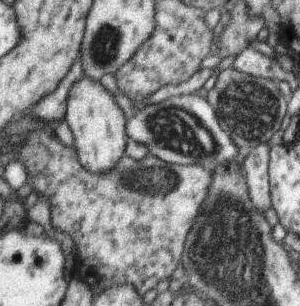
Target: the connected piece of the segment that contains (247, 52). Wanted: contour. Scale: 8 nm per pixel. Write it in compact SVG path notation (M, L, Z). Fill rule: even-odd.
M247 46L237 54L234 68L244 74L273 81L278 80L283 75L283 70L276 60L264 56L253 46Z

